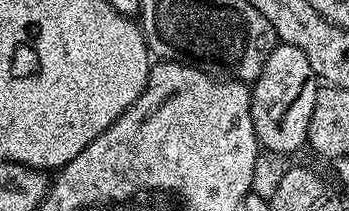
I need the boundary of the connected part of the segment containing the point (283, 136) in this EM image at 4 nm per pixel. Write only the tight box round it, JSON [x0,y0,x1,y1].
[250,43,320,155]

